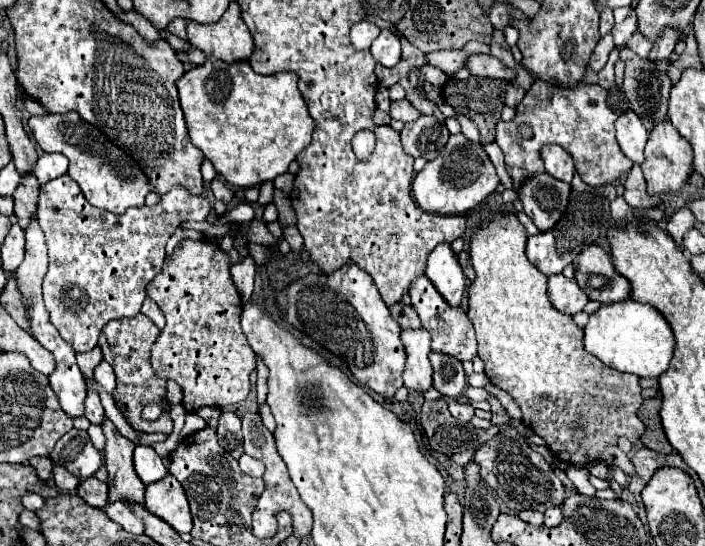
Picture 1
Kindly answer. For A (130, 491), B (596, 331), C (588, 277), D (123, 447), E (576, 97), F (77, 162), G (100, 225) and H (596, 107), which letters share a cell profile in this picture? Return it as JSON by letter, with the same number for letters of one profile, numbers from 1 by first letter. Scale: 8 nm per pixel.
{"A":1,"B":2,"C":3,"D":1,"E":4,"F":5,"G":6,"H":4}

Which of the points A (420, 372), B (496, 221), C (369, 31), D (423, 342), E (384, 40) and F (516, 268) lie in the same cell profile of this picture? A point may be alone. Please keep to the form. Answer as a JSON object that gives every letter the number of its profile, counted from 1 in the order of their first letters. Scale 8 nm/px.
{"A":1,"B":2,"C":3,"D":1,"E":4,"F":2}

